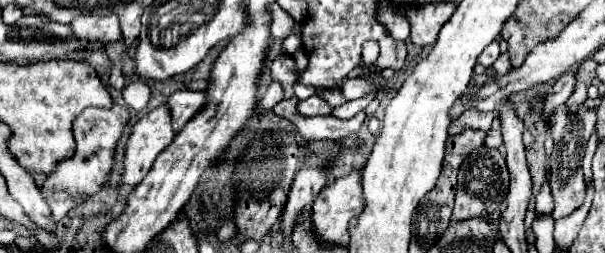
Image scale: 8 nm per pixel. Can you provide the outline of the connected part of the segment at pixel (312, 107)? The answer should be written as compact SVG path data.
M311 96L307 100L301 100L297 106L301 116L329 116L331 114L331 106L321 100L319 96Z

